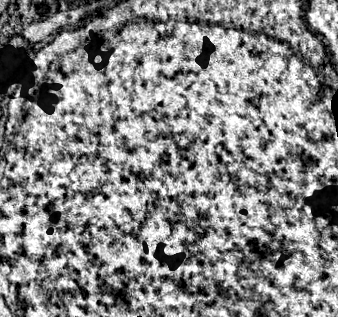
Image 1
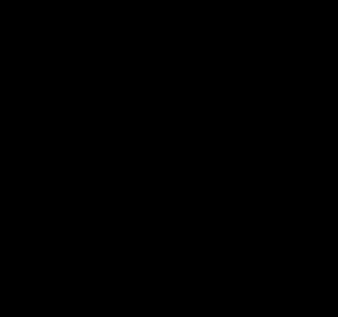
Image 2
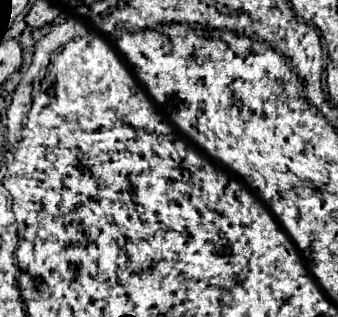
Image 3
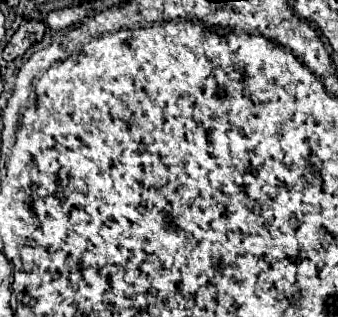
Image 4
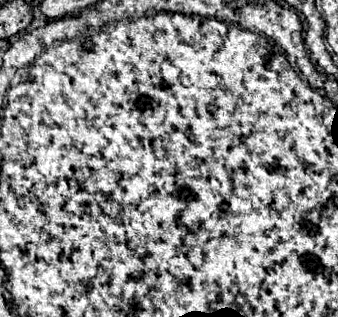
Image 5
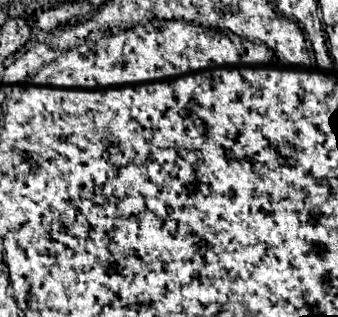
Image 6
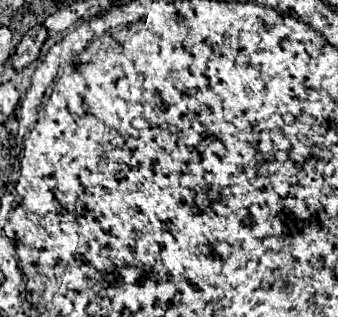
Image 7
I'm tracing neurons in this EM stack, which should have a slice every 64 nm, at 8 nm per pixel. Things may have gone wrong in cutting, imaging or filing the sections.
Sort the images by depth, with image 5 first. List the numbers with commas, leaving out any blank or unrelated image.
5, 6, 3, 4, 7, 1

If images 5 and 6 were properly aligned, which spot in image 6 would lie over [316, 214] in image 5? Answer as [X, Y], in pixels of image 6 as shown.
[321, 200]

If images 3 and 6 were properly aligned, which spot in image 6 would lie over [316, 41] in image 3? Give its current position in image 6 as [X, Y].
[299, 34]

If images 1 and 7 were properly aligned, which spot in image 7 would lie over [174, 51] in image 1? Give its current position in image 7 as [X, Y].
[194, 28]

